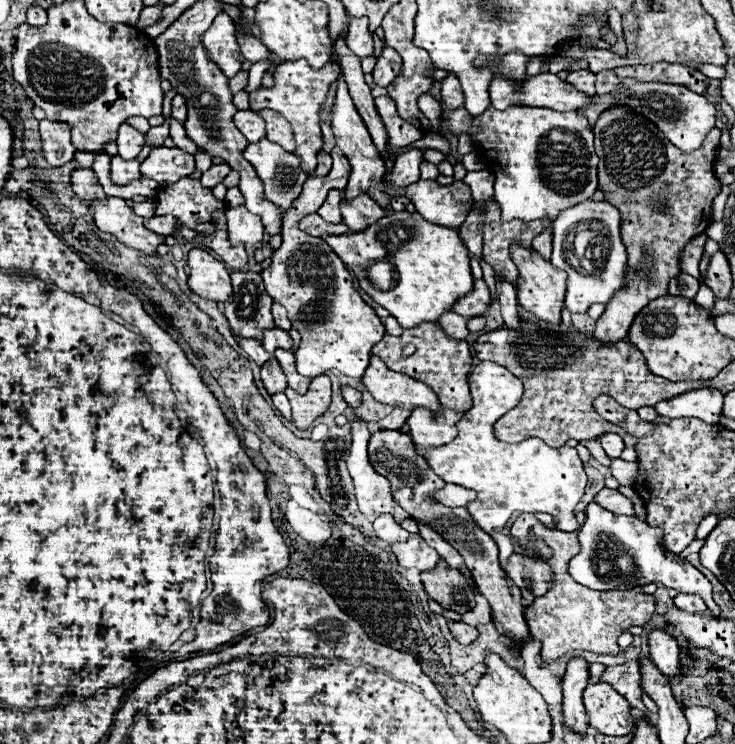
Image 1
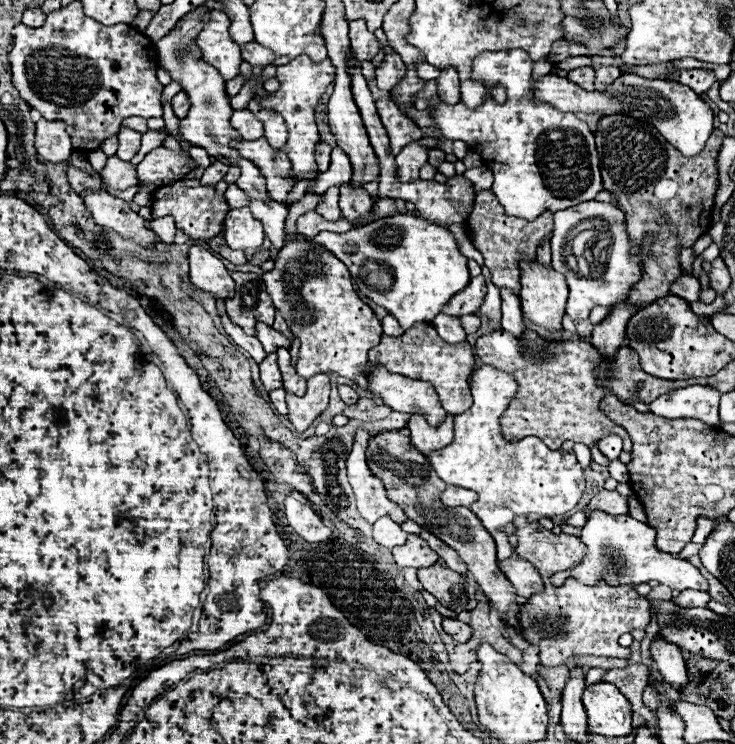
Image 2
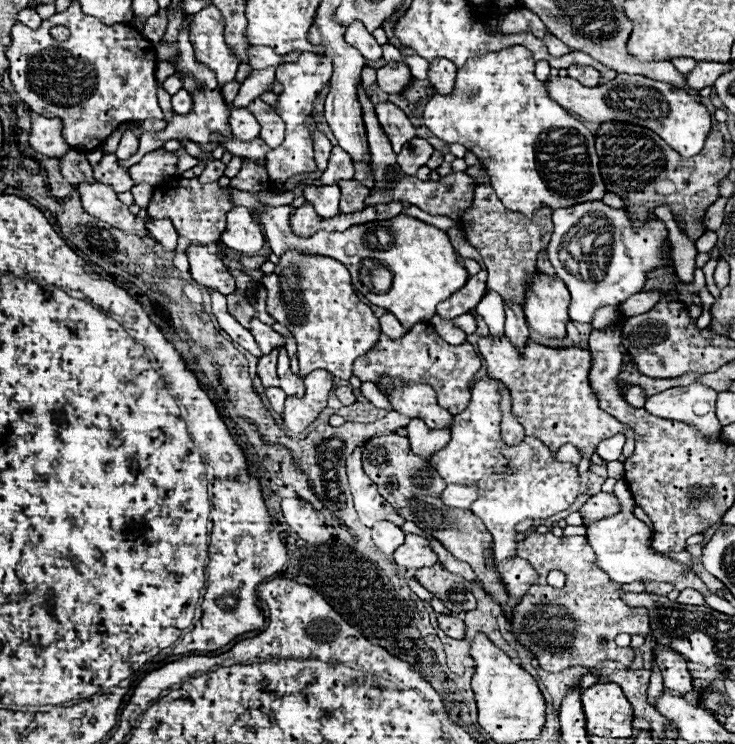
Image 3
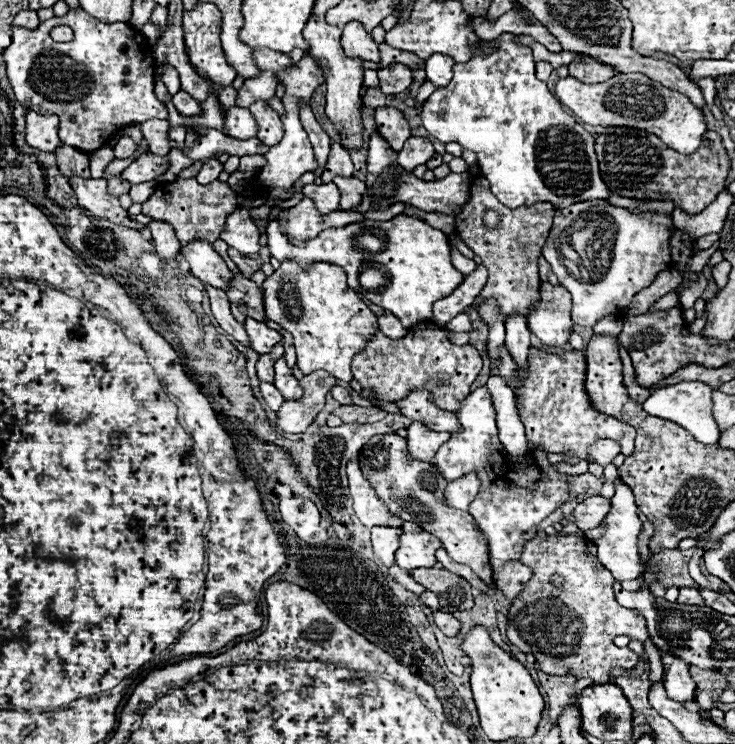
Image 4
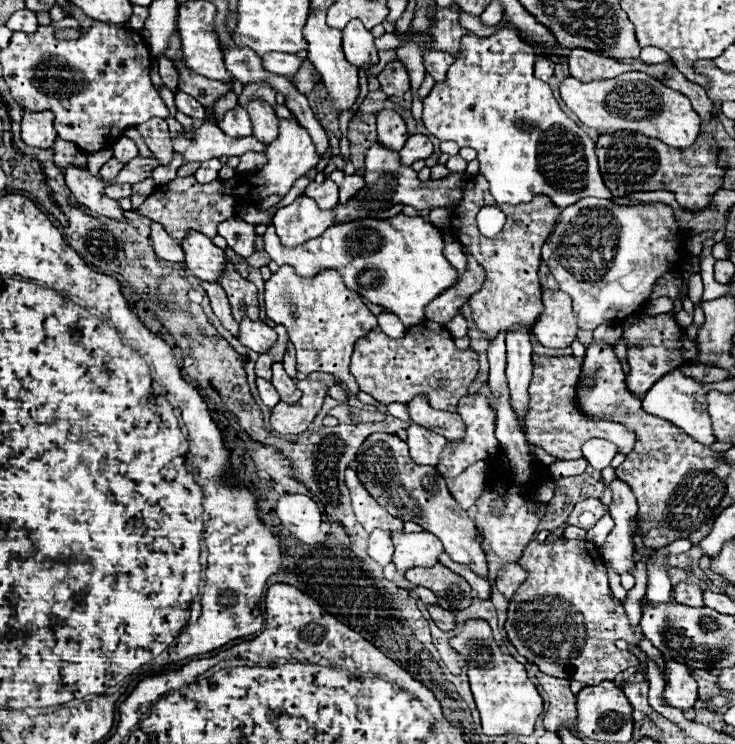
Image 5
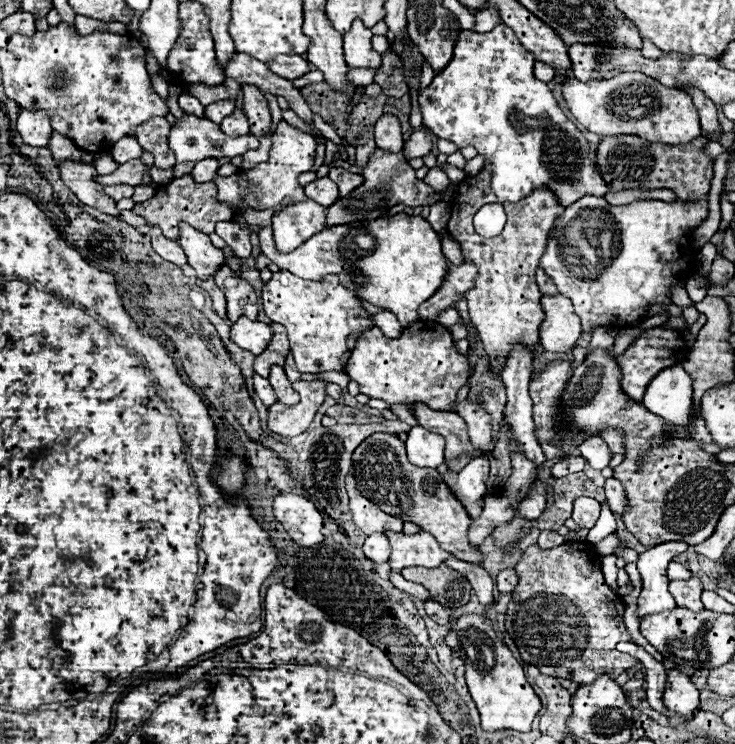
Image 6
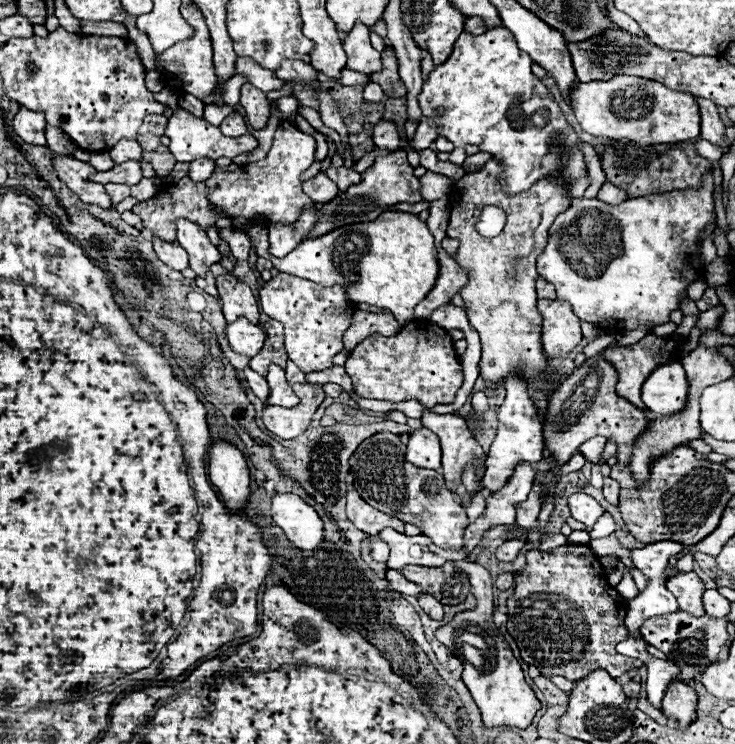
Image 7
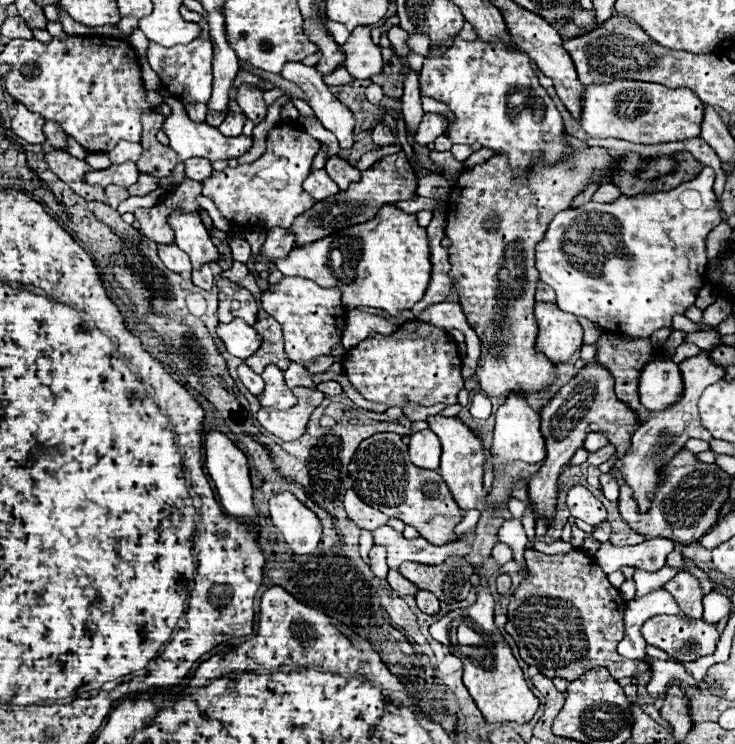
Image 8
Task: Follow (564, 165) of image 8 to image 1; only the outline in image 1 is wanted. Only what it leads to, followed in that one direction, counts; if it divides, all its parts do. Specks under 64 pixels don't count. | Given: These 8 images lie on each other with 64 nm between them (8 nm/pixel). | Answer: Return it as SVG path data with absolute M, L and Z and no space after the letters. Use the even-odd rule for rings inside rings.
M488 202L484 222L484 248L482 248L484 260L496 272L502 272L506 280L510 280L516 286L518 270L510 258L510 244L518 240L522 246L530 248L532 238L546 226L550 226L550 222L534 222L534 224L522 224L520 220L502 222L498 216L498 204Z

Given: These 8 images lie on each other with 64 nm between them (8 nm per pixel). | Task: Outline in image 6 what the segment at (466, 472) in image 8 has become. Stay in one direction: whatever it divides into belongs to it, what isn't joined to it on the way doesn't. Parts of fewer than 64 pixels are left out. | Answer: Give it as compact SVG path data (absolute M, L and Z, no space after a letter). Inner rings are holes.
M414 404L414 418L418 424L434 434L444 436L446 440L446 460L458 458L462 452L472 452L468 436L466 436L466 422L456 412L440 412L430 410L426 404Z

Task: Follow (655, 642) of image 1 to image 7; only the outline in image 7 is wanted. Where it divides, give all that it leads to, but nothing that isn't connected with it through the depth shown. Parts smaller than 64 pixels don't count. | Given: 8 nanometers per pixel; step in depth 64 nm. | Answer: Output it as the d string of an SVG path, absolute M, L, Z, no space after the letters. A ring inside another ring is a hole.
M674 678L662 698L662 712L676 718L680 728L686 728L696 718L696 706L698 696L692 686L686 684L686 680L682 678Z

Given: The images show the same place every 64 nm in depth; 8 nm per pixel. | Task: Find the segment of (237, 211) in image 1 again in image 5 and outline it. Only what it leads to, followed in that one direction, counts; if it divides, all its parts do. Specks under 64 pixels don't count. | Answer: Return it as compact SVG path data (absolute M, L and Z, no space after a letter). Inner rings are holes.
M232 216L230 220L222 222L218 226L218 234L228 242L228 246L240 254L240 256L250 256L256 252L254 240L256 240L256 228L248 222L244 222L238 216Z

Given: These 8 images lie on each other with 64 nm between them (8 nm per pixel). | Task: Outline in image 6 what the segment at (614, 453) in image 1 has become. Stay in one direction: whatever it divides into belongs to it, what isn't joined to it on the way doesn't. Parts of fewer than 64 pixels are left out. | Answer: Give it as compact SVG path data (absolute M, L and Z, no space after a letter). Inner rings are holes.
M592 436L588 440L584 440L580 446L578 446L582 458L588 460L588 464L594 468L594 470L602 470L610 464L610 458L612 458L612 452L608 448L608 444L600 438L600 436Z

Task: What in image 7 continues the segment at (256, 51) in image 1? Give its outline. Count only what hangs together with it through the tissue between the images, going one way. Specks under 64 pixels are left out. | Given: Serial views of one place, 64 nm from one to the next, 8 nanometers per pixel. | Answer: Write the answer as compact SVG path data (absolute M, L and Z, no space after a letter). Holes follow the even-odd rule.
M282 60L280 68L276 70L276 76L280 80L288 80L288 82L312 82L316 80L316 70L306 64L304 60Z

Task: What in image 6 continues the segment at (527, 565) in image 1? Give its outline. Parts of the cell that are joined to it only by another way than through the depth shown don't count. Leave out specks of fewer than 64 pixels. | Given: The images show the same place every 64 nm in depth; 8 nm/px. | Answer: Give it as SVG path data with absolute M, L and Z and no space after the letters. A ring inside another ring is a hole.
M514 568L502 570L502 572L498 574L498 578L496 578L496 586L498 586L498 590L500 590L502 594L510 594L510 592L516 588L516 584L518 584L518 574L516 574Z

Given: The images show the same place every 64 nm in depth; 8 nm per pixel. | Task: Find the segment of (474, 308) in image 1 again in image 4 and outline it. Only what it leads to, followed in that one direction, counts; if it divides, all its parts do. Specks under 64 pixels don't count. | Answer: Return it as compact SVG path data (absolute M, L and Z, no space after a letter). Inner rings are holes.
M476 266L476 270L472 274L468 274L464 278L464 282L450 296L438 300L432 306L432 312L434 312L432 318L440 324L448 324L454 316L462 314L468 306L474 306L474 300L478 298L478 294L482 292L482 288L486 284L486 278L488 278L486 268Z

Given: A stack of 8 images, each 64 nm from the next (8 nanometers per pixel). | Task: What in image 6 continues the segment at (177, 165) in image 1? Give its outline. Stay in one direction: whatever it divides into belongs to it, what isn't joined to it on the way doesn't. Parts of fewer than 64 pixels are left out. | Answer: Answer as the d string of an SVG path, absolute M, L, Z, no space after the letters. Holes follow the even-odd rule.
M138 158L138 160L130 160L126 164L120 164L116 172L108 174L108 176L96 176L96 180L102 186L116 186L116 184L130 184L130 186L138 186L144 178L144 170L146 164Z

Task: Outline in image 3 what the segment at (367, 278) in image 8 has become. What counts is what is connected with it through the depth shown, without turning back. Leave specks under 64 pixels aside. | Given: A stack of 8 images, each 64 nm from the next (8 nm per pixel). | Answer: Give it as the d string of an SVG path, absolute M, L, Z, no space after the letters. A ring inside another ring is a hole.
M258 206L252 210L260 224L264 226L264 234L270 242L270 248L276 256L280 256L286 250L302 250L306 254L320 254L330 256L338 262L342 262L350 274L352 284L376 306L386 308L390 314L394 314L400 324L410 330L418 322L428 322L436 316L436 306L444 300L448 300L454 292L462 288L468 280L468 272L462 266L462 256L454 250L448 234L444 230L438 230L436 226L430 226L418 218L398 214L390 220L382 222L370 222L370 224L358 224L354 228L348 228L346 232L316 232L310 238L298 238L292 234L288 226L288 206ZM362 260L376 260L392 272L392 286L386 294L374 294L366 290L360 282L360 266Z

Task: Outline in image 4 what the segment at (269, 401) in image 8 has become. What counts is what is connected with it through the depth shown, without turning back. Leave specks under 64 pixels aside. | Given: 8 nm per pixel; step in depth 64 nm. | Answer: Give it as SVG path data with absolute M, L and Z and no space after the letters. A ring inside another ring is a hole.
M284 356L276 362L276 380L274 380L274 384L276 384L276 388L284 394L284 398L286 400L300 400L302 398L302 386L300 386L300 382L290 374L290 368L286 366L286 360L284 360Z

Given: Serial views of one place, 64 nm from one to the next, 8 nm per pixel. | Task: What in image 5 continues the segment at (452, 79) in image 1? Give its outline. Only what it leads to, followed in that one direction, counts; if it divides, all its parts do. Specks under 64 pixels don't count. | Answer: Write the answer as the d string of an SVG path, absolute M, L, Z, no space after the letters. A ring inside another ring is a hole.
M426 50L424 54L424 66L426 72L434 78L434 82L444 82L450 64L454 64L454 56L448 52L438 52L438 50Z

